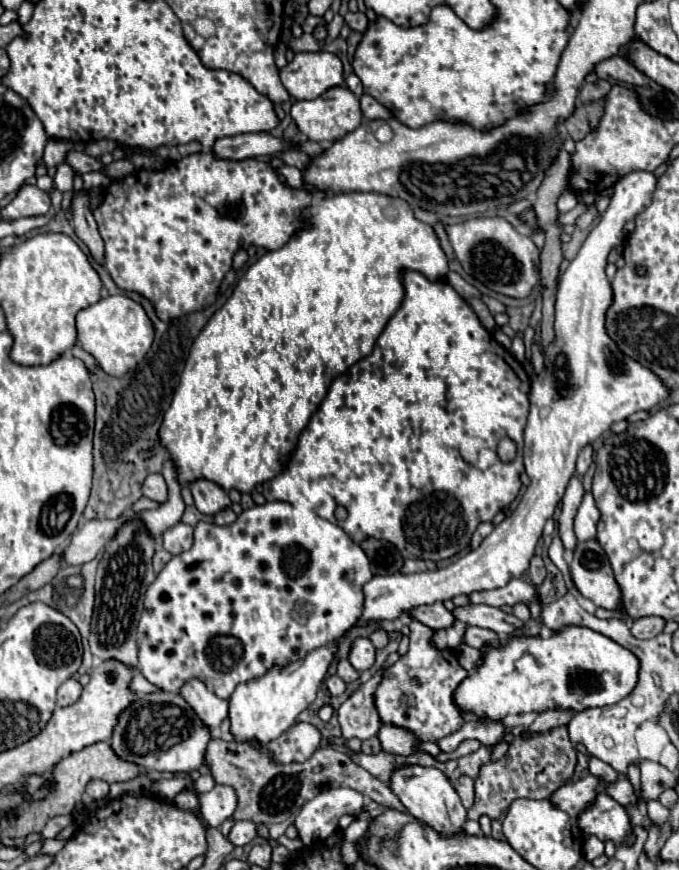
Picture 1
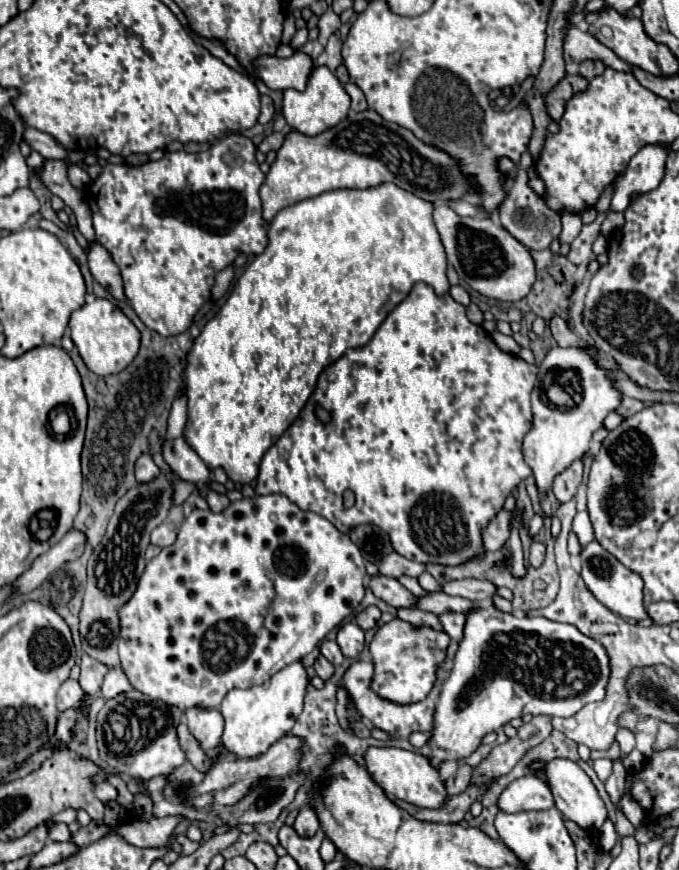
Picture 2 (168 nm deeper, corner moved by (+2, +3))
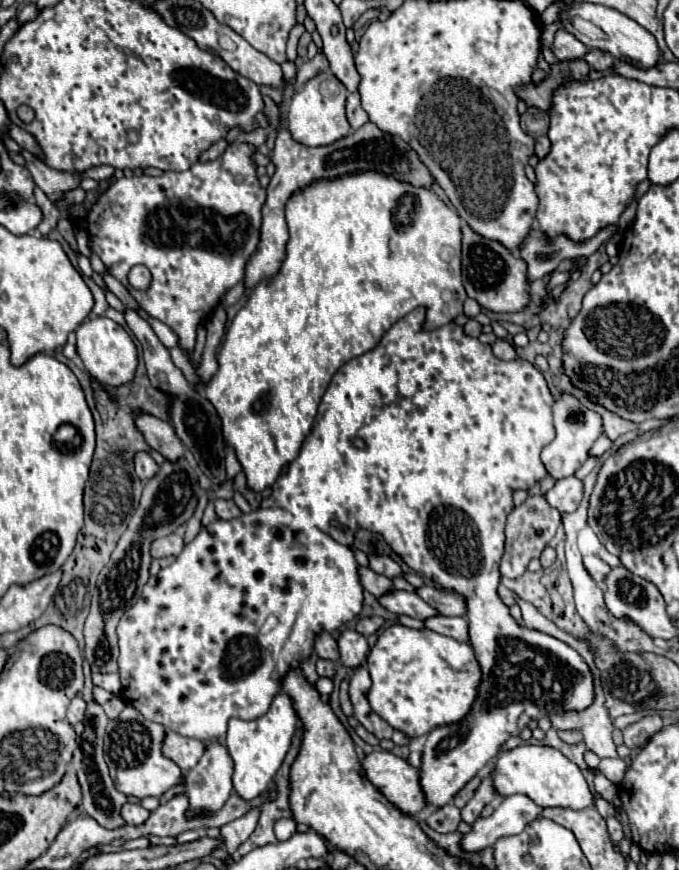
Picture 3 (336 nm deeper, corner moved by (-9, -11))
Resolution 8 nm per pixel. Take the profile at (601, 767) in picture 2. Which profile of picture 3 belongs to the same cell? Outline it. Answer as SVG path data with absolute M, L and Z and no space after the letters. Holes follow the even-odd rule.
M602 758L598 768L590 772L602 772L610 782L618 784L624 776L624 770L626 770L626 762L622 758Z

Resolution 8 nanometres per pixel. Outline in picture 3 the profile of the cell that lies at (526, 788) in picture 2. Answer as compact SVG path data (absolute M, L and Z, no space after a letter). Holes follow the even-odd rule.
M514 794L500 802L488 818L478 818L472 824L472 830L466 832L460 840L462 852L480 852L488 846L494 846L496 840L512 834L520 834L524 826L536 818L540 818L542 808L536 806L528 796Z

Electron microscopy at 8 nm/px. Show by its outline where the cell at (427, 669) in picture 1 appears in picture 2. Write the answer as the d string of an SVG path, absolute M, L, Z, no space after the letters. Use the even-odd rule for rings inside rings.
M355 662L343 676L343 684L345 688L349 690L349 696L353 698L353 704L355 708L359 710L359 714L363 718L369 718L377 728L385 730L387 734L391 736L397 736L397 738L409 738L413 732L421 730L421 732L431 732L431 724L435 724L433 720L433 714L435 714L435 700L439 698L439 692L441 692L441 686L447 678L449 670L447 670L447 662L439 664L439 672L437 672L437 682L435 682L435 688L431 688L431 692L427 694L425 700L421 702L415 702L415 704L391 704L389 700L383 700L381 696L375 696L375 692L371 692L371 676L373 676L373 664L371 662Z

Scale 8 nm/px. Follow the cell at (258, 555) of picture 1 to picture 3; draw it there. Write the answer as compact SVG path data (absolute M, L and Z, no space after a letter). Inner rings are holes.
M260 508L250 514L242 514L240 518L234 518L230 522L216 520L200 530L200 534L186 544L182 554L166 568L162 568L156 576L150 576L142 590L142 598L126 614L120 618L118 624L118 668L120 668L120 682L122 682L122 698L126 704L134 706L144 718L150 718L152 722L158 722L166 726L166 730L172 730L176 734L196 738L196 740L222 740L226 736L226 722L230 718L242 718L242 720L254 720L266 714L272 698L280 690L282 676L292 668L298 666L300 658L306 658L314 650L314 638L326 630L332 632L340 628L344 622L356 618L362 610L362 584L358 578L358 562L354 560L354 554L348 546L338 544L334 538L324 534L318 528L302 528L294 522L294 516L282 508Z

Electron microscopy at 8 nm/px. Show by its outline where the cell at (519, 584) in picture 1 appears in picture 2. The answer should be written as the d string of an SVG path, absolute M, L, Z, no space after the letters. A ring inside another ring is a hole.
M455 580L455 582L445 582L443 592L479 602L479 600L491 600L497 594L497 586L491 584L489 580Z

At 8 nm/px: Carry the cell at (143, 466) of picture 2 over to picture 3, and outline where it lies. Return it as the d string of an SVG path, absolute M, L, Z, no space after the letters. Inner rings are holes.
M138 452L138 454L134 456L134 468L136 468L136 474L138 474L138 478L140 478L142 482L150 480L150 478L158 472L158 464L150 458L148 452Z

